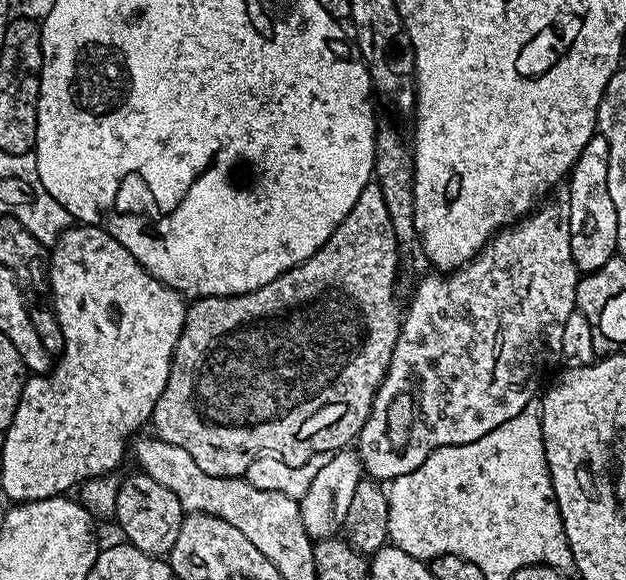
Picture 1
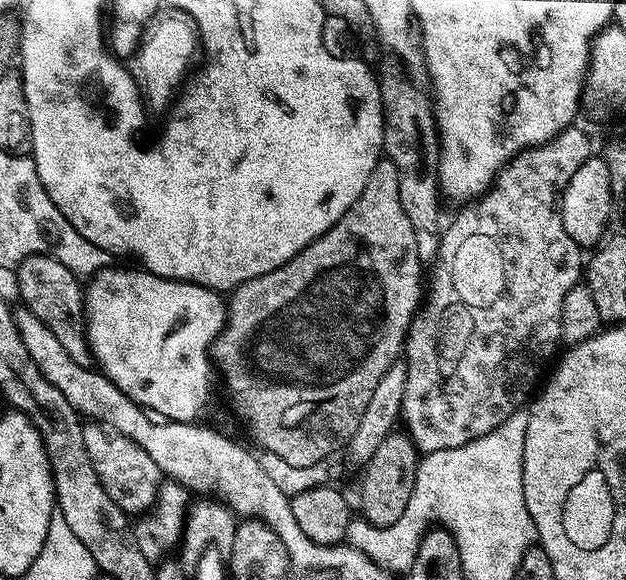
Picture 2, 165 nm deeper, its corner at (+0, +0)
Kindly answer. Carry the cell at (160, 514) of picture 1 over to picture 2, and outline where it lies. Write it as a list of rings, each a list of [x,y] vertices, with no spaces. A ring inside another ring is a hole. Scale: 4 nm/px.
[[[88,422],[83,427],[82,442],[86,442],[86,454],[90,454],[90,463],[94,466],[94,474],[98,474],[98,482],[102,486],[106,486],[106,494],[110,494],[110,498],[114,498],[114,502],[118,502],[118,506],[123,512],[129,514],[147,512],[156,500],[162,483],[162,474],[158,470],[157,464],[154,463],[154,458],[150,458],[150,454],[146,454],[146,450],[142,450],[142,446],[138,446],[138,442],[113,432],[111,428],[99,422]]]

